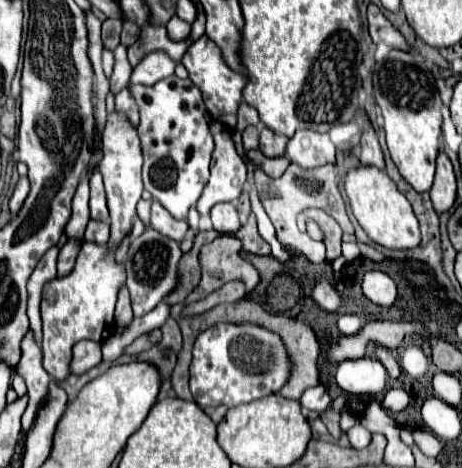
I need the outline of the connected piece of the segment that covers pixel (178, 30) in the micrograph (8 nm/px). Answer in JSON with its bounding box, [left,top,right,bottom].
[167,16,191,40]

